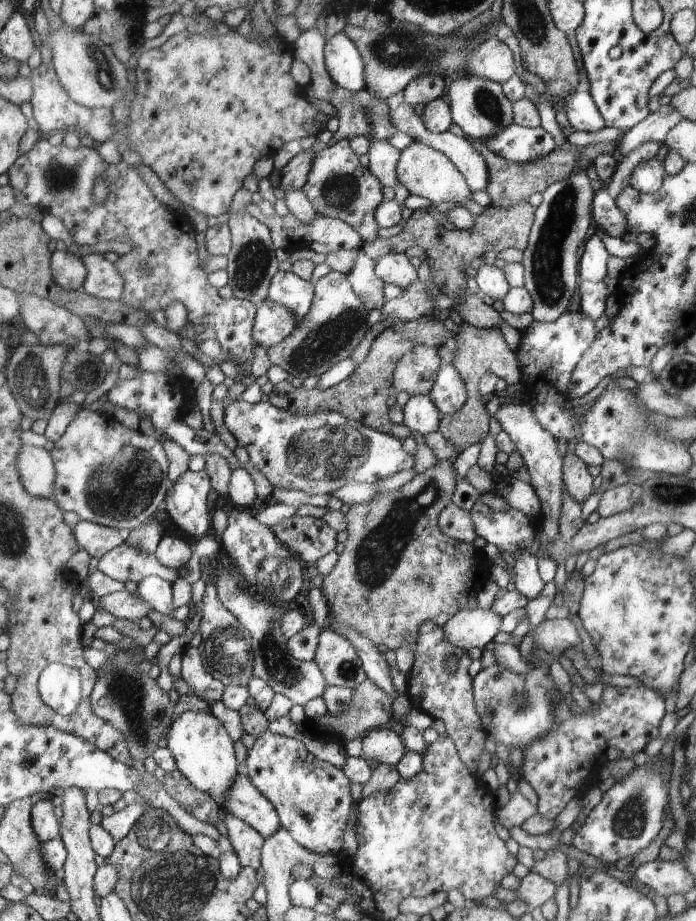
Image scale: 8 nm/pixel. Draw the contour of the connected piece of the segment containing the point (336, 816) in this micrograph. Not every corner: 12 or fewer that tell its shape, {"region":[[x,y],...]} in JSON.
{"region":[[266,729],[246,776],[306,850],[336,854],[350,779]]}

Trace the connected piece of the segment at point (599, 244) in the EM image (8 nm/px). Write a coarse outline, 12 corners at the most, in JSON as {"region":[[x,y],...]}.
{"region":[[594,233],[578,261],[582,281],[603,281],[611,258]]}

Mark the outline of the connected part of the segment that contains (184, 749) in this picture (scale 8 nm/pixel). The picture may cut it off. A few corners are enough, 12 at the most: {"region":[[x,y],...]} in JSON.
{"region":[[208,710],[170,726],[177,769],[224,810],[242,770]]}

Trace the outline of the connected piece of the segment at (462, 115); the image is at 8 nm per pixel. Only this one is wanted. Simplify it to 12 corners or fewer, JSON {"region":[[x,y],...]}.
{"region":[[468,74],[448,81],[454,124],[484,141],[514,122],[501,83]]}

